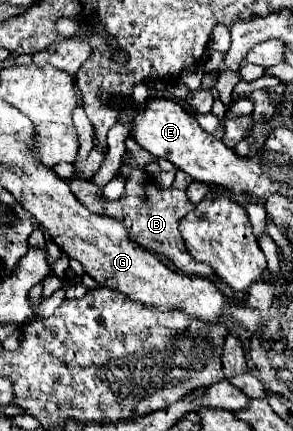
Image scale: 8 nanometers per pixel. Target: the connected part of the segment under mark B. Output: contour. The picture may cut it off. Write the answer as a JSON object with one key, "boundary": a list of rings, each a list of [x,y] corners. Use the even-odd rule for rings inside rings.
{"boundary":[[[121,165],[119,173],[125,175],[127,189],[125,189],[123,197],[117,199],[117,201],[105,201],[99,187],[95,187],[91,181],[81,181],[81,179],[71,183],[73,193],[91,211],[101,213],[101,215],[111,215],[117,221],[121,221],[132,240],[145,249],[169,259],[181,273],[189,273],[189,275],[197,275],[197,277],[211,277],[213,269],[209,269],[209,265],[197,265],[197,261],[193,261],[193,257],[189,257],[189,253],[185,249],[185,243],[181,241],[181,235],[179,235],[179,229],[177,229],[179,219],[195,209],[195,205],[187,199],[185,191],[179,191],[179,189],[173,189],[173,187],[161,191],[161,189],[155,187],[155,183],[149,179],[149,175],[143,169],[137,169],[137,167]]]}

